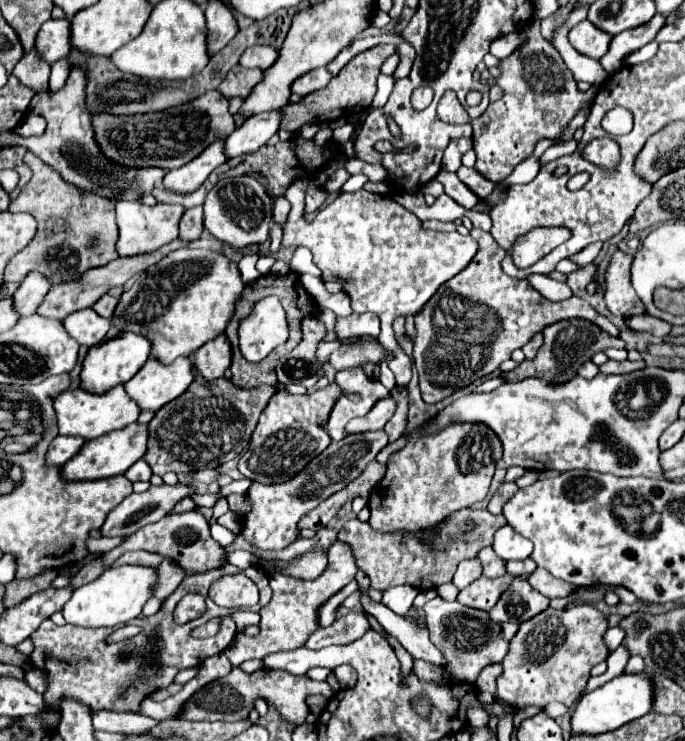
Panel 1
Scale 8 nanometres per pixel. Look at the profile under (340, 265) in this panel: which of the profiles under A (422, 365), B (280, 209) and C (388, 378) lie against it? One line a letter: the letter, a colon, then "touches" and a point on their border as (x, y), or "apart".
A: touches (454, 276)
B: touches (289, 211)
C: touches (390, 368)

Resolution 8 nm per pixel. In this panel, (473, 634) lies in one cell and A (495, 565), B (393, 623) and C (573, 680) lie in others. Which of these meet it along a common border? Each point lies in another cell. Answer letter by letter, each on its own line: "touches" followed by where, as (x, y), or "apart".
A: apart
B: touches (435, 645)
C: touches (507, 651)

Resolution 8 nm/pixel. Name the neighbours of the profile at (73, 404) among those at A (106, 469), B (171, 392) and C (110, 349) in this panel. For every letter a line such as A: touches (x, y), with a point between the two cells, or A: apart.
A: touches (111, 432)
B: touches (132, 398)
C: touches (100, 392)

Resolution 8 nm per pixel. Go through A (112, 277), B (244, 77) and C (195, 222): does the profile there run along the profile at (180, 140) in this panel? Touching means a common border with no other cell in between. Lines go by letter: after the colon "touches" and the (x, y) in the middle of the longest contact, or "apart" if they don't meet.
A: apart
B: touches (221, 94)
C: apart

